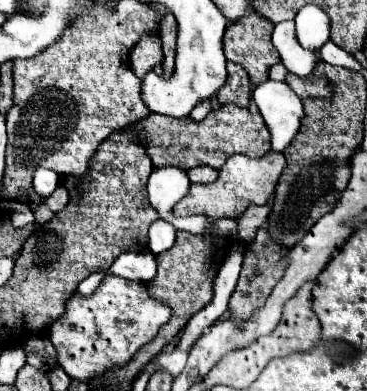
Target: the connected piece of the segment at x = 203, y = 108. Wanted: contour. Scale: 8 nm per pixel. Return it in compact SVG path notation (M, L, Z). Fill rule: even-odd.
M205 99L205 101L201 101L201 103L191 111L191 119L203 121L205 115L207 115L211 109L213 109L213 99Z

